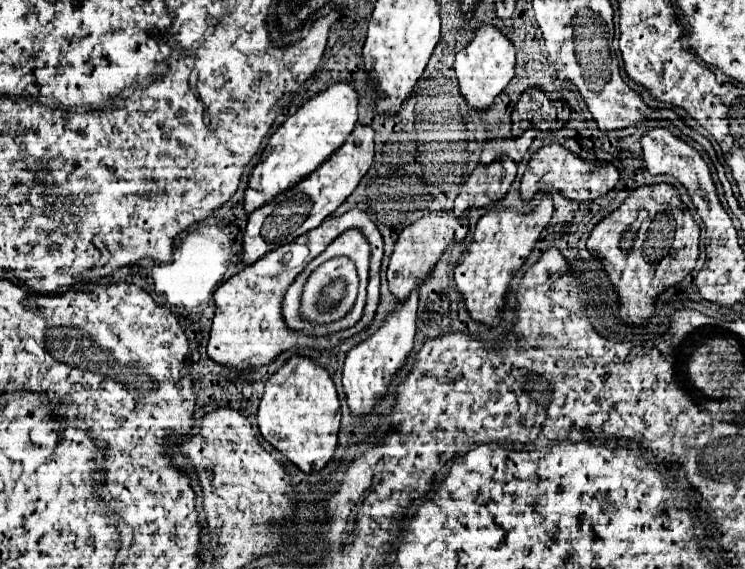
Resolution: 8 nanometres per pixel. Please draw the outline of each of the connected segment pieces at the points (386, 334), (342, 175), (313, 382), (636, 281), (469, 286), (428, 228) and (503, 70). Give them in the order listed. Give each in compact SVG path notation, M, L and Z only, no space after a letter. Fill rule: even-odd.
M413 290L407 300L397 302L395 310L387 314L387 318L373 336L359 342L347 352L343 366L343 388L347 394L347 404L353 414L369 414L371 408L387 392L393 374L405 364L405 358L413 348L415 318L417 318L417 292Z
M357 124L345 144L337 152L333 152L315 172L291 186L291 190L279 194L279 198L267 202L267 206L253 210L249 214L247 230L243 234L243 262L253 264L281 244L287 244L297 236L317 228L323 218L337 210L337 206L357 188L359 180L373 164L373 152L373 128Z
M291 356L267 382L259 404L261 436L303 472L321 470L337 446L341 404L329 372L309 356Z
M665 182L639 186L617 210L595 224L587 248L601 258L621 296L621 320L639 326L651 318L657 294L693 270L699 258L699 224L681 202L675 186Z
M543 194L541 202L529 214L509 208L495 208L479 218L473 232L473 240L469 242L467 250L459 256L459 262L455 266L455 282L465 298L467 310L471 312L473 320L479 320L489 326L495 326L499 322L497 312L503 308L503 298L509 288L509 282L535 248L541 230L551 220L551 212L553 200L549 194Z
M431 210L417 222L409 224L399 232L399 238L395 240L395 248L391 254L391 262L387 268L387 280L389 280L389 290L397 300L407 298L407 294L429 276L431 268L439 260L441 252L449 248L453 242L461 242L469 232L469 222L465 216L455 216L451 210Z
M481 22L467 46L455 54L455 74L459 80L461 94L471 108L485 110L493 104L495 96L505 90L515 74L515 46L513 42L495 26Z

